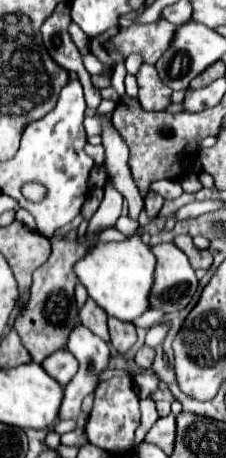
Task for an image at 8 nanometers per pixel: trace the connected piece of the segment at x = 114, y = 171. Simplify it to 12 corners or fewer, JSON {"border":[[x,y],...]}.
{"border":[[110,119],[102,123],[106,171],[138,219],[144,199],[128,169],[128,147]]}

